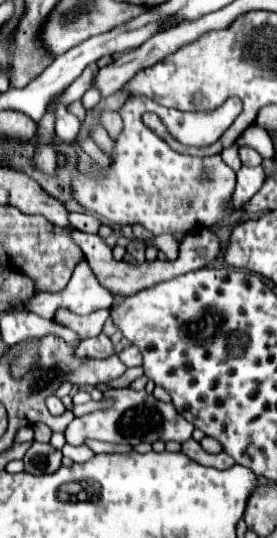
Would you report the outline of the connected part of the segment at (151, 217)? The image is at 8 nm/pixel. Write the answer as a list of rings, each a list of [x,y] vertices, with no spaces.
[[[140,116],[138,126],[124,126],[120,136],[114,140],[114,166],[106,168],[100,178],[94,178],[92,172],[78,172],[72,188],[74,188],[74,200],[82,204],[86,210],[92,210],[112,222],[118,224],[142,224],[148,228],[154,236],[158,234],[174,234],[174,232],[190,232],[208,224],[216,224],[224,218],[224,208],[226,202],[232,196],[234,184],[236,184],[236,174],[232,168],[228,168],[220,156],[210,156],[210,158],[194,158],[194,156],[184,156],[174,152],[158,134],[154,134]]]

